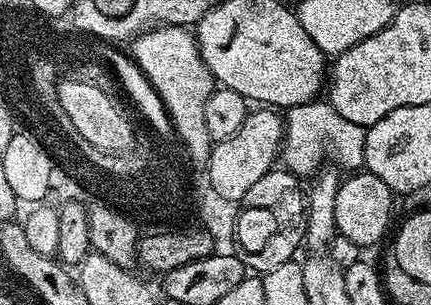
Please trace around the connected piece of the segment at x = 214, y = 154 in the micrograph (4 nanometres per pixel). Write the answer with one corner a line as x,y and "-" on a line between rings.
262,109
262,114
250,113
243,120
239,132
235,136
227,136
227,140
213,142
209,151
207,171
211,187
226,200
240,203
252,188
269,170
274,169
276,160
283,150
285,140
285,119
276,109

